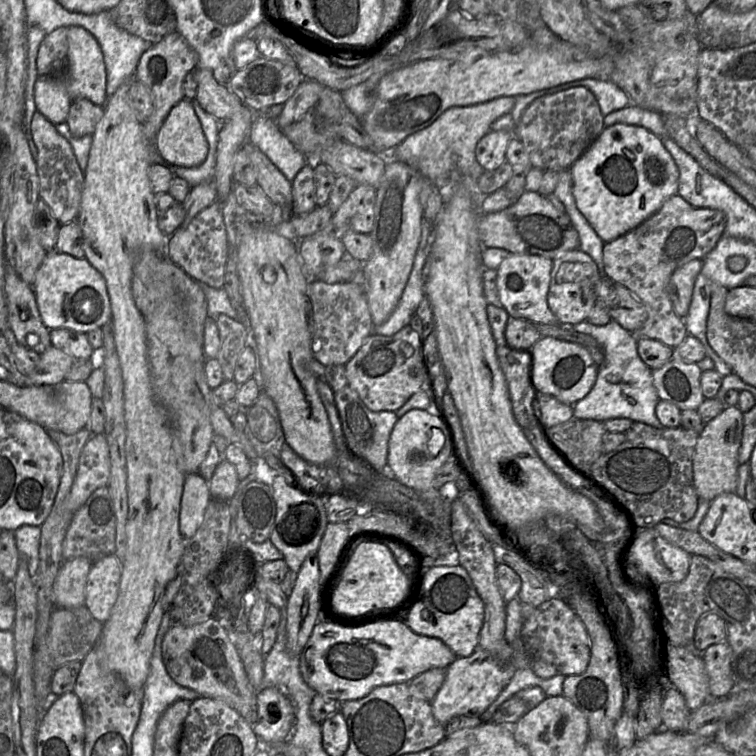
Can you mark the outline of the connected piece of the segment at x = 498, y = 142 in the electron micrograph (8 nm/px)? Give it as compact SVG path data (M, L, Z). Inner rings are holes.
M490 130L480 139L475 148L475 157L485 171L495 170L507 162L506 150L513 137L513 132L507 130Z

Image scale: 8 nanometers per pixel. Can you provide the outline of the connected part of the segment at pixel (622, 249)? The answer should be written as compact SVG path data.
M674 195L670 197L668 200L666 200L656 213L651 215L648 219L646 219L636 228L630 230L629 232L625 233L624 235L614 240L604 243L603 249L602 249L604 271L602 276L605 276L611 279L612 281L627 288L639 301L641 301L644 304L646 308L647 318L645 322L639 329L637 329L635 332L632 333L636 338L645 337L649 339L655 339L671 348L675 348L682 343L682 341L685 339L688 333L687 333L685 324L683 322L683 319L677 316L676 313L674 312L671 300L667 294L667 285L668 285L669 279L677 267L695 259L702 259L710 250L712 250L717 244L718 240L722 237L725 229L725 224L726 224L725 214L720 210L708 209L708 208L695 208L691 206L689 203L687 203L680 196Z

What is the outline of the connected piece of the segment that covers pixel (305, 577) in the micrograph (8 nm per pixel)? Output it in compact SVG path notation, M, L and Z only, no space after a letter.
M315 553L303 561L286 606L286 647L291 655L300 655L320 619L319 587L319 563Z

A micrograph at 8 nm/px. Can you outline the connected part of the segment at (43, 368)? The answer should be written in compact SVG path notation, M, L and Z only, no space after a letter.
M51 346L40 355L40 361L30 375L29 385L56 385L65 381L75 359L63 350Z

